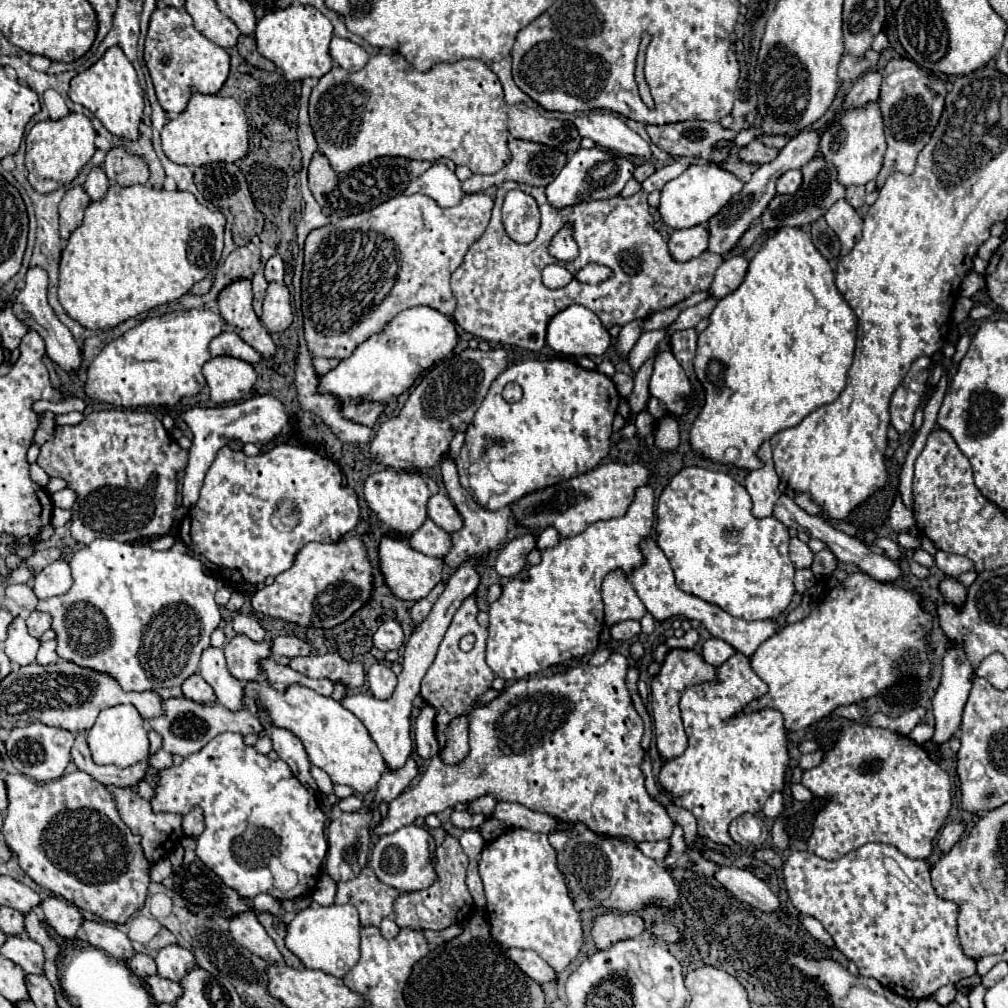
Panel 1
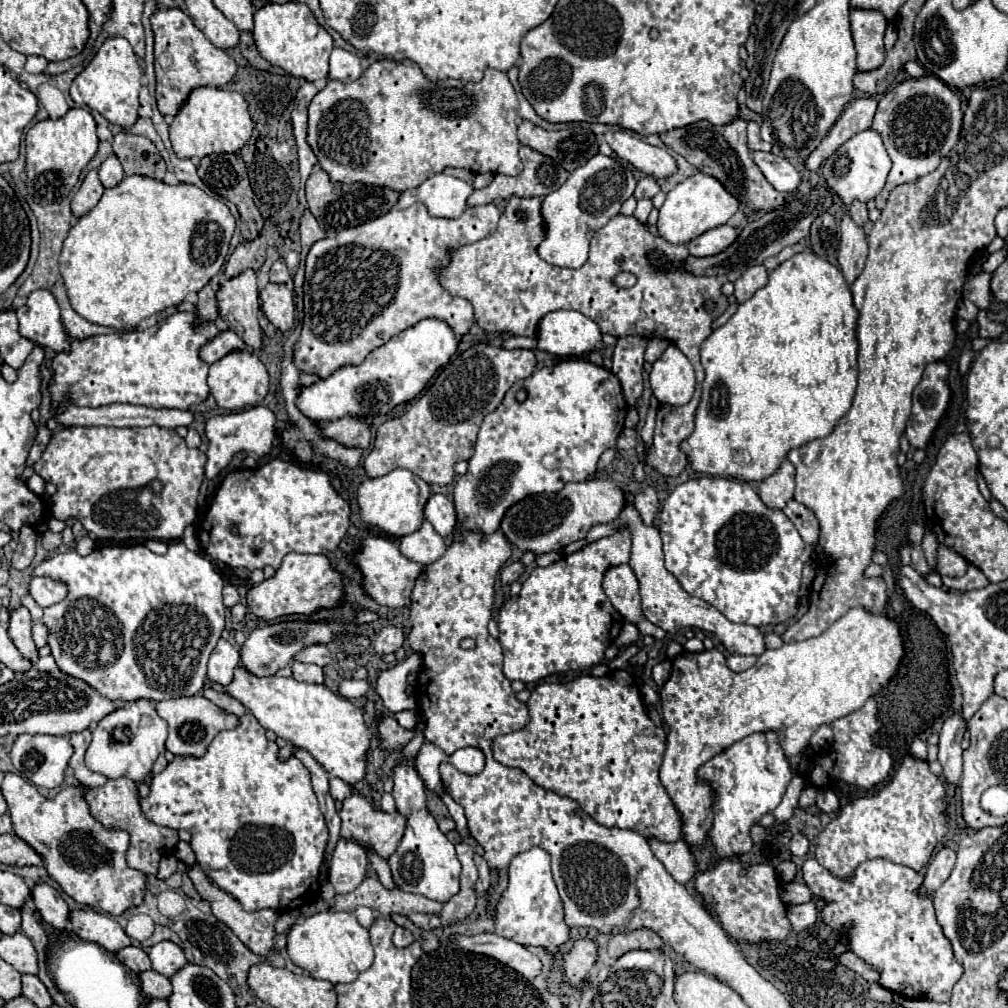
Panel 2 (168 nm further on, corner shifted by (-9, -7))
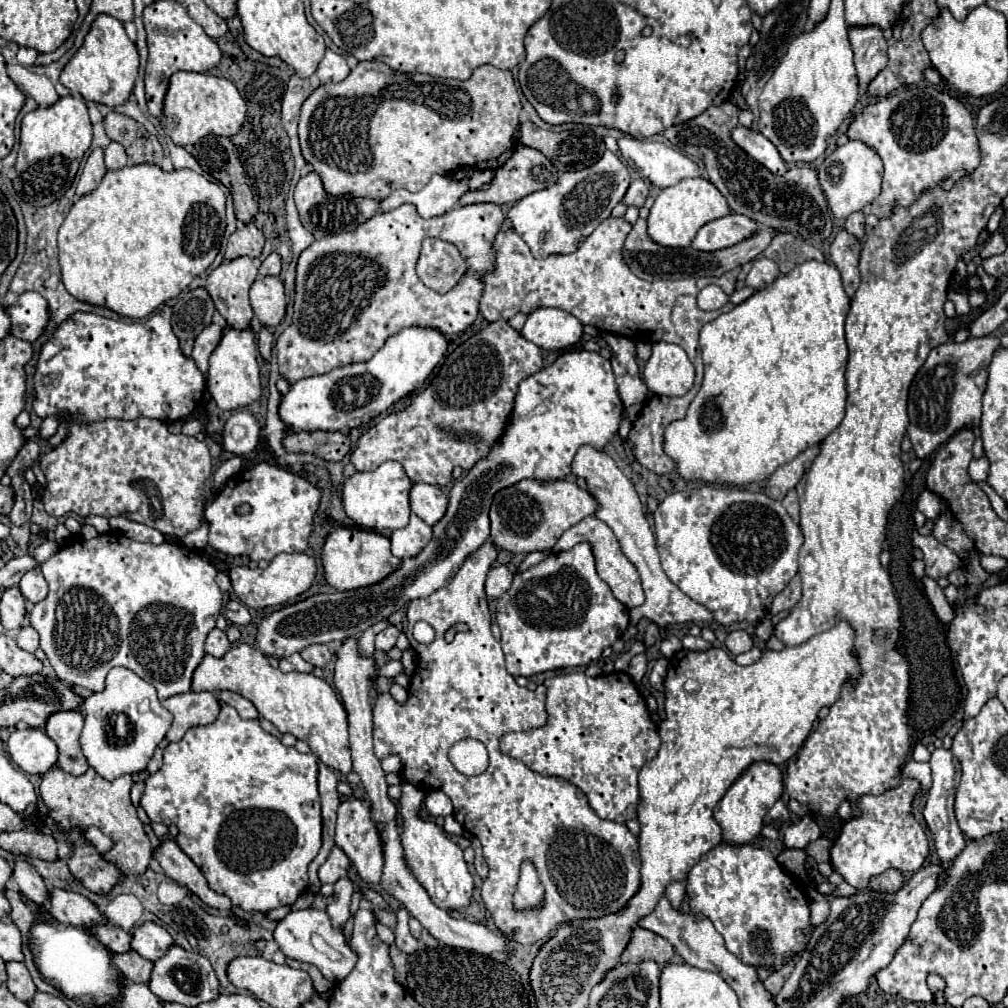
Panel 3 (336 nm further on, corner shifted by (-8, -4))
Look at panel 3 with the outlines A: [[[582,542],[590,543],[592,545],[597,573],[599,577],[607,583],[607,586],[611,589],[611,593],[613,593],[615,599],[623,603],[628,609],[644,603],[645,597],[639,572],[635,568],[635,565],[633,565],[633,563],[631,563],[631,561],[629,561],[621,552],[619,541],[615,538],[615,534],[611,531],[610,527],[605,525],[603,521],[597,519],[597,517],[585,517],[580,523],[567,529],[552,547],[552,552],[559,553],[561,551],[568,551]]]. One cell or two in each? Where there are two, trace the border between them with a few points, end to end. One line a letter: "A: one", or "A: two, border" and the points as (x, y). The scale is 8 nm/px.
A: one

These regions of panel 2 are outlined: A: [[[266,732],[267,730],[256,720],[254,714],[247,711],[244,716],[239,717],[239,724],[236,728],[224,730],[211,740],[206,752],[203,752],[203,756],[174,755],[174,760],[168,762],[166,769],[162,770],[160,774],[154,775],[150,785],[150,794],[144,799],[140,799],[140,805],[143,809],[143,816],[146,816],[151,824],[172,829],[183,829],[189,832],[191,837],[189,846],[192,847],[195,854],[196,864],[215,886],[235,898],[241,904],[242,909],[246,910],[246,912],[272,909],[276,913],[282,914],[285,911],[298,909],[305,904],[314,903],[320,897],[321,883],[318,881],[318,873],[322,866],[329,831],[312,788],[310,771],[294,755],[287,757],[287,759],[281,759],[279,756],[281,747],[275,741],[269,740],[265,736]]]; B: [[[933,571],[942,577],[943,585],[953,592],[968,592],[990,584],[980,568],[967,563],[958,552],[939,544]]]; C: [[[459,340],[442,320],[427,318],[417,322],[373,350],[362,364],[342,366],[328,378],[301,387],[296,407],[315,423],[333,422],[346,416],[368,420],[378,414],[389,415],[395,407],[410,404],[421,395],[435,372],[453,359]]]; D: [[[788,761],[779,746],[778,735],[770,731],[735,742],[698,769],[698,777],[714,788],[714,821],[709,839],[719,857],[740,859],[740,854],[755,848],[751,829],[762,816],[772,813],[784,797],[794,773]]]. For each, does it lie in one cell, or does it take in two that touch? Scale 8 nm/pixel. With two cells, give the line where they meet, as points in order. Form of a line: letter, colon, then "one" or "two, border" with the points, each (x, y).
A: one
B: two, border (969, 564), (964, 575), (944, 575), (942, 577)
C: one
D: one

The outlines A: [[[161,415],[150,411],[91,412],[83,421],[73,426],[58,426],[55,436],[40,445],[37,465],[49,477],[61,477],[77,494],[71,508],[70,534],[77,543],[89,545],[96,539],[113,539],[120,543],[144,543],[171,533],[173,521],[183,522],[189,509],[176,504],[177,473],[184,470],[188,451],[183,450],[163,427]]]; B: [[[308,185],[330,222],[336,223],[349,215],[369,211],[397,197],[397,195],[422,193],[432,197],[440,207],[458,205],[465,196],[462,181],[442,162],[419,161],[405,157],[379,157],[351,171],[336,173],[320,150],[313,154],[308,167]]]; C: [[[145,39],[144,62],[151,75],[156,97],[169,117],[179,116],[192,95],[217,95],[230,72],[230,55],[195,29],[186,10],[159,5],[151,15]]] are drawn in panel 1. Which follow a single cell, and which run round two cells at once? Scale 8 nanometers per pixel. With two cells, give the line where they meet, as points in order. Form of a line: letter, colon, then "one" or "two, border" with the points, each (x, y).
A: one
B: two, border (435, 163), (415, 178), (403, 191), (404, 193)
C: one

